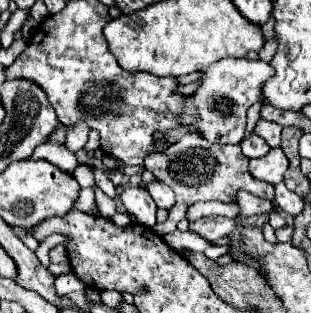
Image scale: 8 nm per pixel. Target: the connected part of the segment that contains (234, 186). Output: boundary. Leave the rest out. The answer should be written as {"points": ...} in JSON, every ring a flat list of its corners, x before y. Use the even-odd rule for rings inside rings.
{"points":[[192,134,192,136,184,136,180,144,172,144,164,152,152,152,150,156,146,156,144,168,148,168,156,178,160,178,164,184,168,184,174,190,176,204,170,208,166,222,178,224,184,218,186,208,200,200,234,202,240,190,246,190,264,200,272,200,274,186,256,180,248,170,248,162,250,158,242,154,240,144,218,144,206,140,200,134]]}

